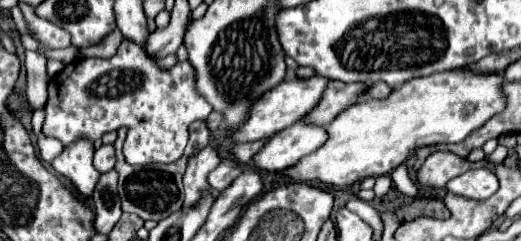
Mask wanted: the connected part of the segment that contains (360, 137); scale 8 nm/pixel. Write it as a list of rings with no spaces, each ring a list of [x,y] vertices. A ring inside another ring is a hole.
[[[456,70],[416,78],[392,90],[388,98],[360,100],[346,108],[332,124],[326,126],[328,140],[314,152],[304,156],[296,166],[284,170],[294,182],[322,180],[330,186],[350,186],[368,176],[382,176],[406,162],[416,148],[432,144],[454,144],[468,138],[476,128],[482,128],[492,116],[504,110],[504,76],[476,74],[472,70]],[[466,106],[474,106],[468,114]]]

